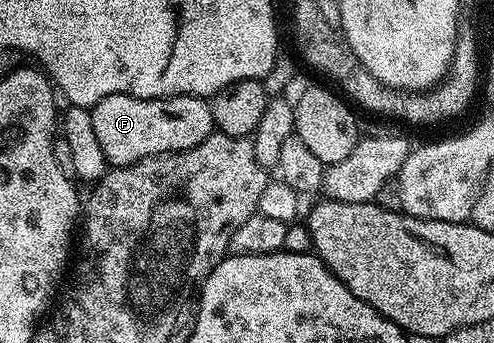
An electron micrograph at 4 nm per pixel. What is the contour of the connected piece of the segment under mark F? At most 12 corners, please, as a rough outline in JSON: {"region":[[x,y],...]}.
{"region":[[112,94],[90,117],[115,168],[195,148],[215,131],[201,96]]}

